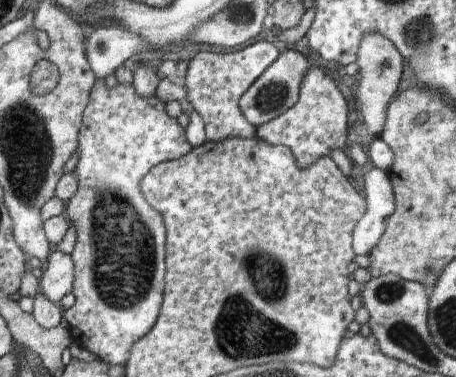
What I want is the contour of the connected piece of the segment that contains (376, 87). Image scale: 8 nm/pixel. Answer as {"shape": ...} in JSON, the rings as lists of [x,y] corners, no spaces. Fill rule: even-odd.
{"shape":[[[365,33],[361,37],[361,42],[357,51],[356,65],[361,73],[357,89],[357,101],[361,105],[363,113],[363,122],[367,125],[367,131],[370,137],[381,136],[383,127],[385,127],[387,107],[389,103],[397,96],[399,81],[403,75],[404,62],[401,53],[397,51],[395,45],[381,33]]]}

